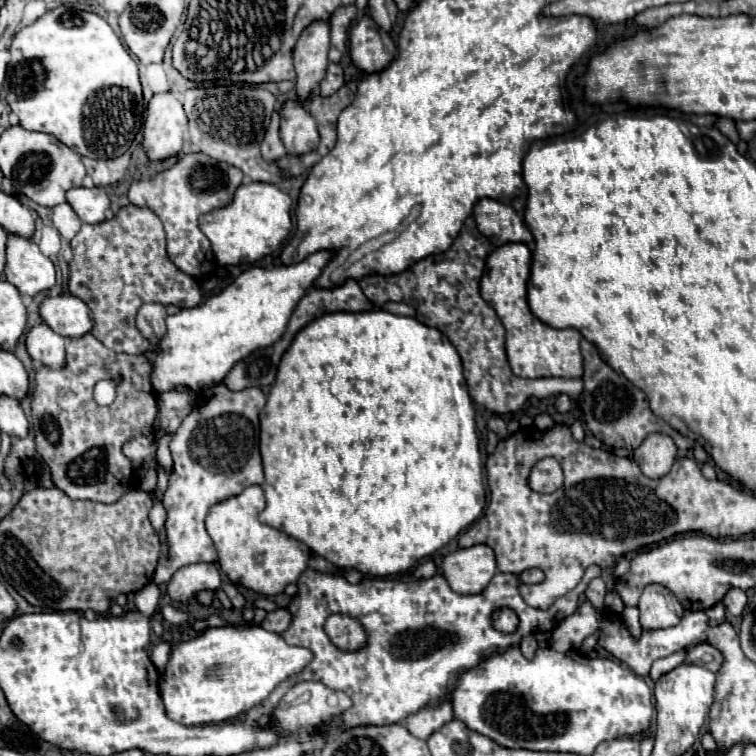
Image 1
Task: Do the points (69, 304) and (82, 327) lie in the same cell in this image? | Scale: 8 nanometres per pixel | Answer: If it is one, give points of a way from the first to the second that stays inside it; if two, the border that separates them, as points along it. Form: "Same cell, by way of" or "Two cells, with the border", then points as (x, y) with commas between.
Same cell, by way of (82, 310)

